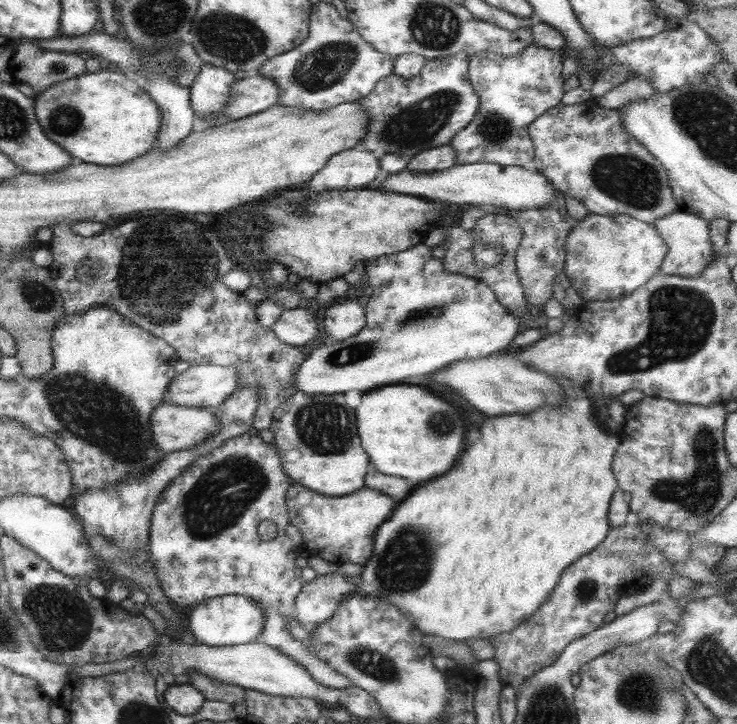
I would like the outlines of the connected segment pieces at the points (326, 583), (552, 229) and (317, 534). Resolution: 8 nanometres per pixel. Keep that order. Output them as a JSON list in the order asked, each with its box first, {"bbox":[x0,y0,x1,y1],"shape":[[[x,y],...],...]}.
[{"bbox":[293,572,351,628],"shape":[[[339,572],[316,577],[304,582],[293,606],[294,619],[302,626],[314,628],[334,616],[344,594],[350,592],[351,582]]]},{"bbox":[460,204,577,306],"shape":[[[548,204],[544,208],[530,208],[529,210],[510,210],[504,207],[474,206],[466,210],[460,218],[460,226],[466,230],[472,230],[474,225],[485,215],[504,214],[510,216],[522,227],[522,240],[516,251],[516,272],[520,278],[524,297],[534,306],[543,306],[552,297],[552,288],[556,280],[556,274],[563,272],[566,253],[564,244],[568,232],[577,223],[569,216],[565,218],[560,214],[555,205]]]},{"bbox":[286,482,396,566],"shape":[[[292,482],[287,490],[286,506],[289,524],[300,530],[302,546],[310,556],[320,556],[338,566],[344,562],[364,566],[372,556],[374,535],[378,527],[392,516],[396,502],[374,490],[329,497]]]}]

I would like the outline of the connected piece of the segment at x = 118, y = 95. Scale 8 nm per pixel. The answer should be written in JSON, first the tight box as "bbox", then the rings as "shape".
{"bbox":[35,71,160,166],"shape":[[[119,71],[86,72],[35,95],[35,115],[46,136],[64,148],[73,160],[118,166],[147,154],[157,142],[160,107],[145,88],[144,76],[127,76]]]}

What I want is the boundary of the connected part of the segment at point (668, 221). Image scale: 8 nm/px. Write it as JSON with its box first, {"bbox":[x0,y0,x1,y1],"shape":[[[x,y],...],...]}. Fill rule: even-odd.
{"bbox":[652,212,714,277],"shape":[[[674,212],[652,223],[658,231],[658,235],[668,247],[668,252],[659,268],[660,272],[667,276],[698,277],[699,274],[712,262],[714,247],[710,241],[710,227],[706,220],[689,213]]]}

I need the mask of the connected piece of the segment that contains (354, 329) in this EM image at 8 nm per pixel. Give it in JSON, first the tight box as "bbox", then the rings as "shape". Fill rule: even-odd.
{"bbox":[321,296,365,344],"shape":[[[344,296],[321,314],[321,340],[330,344],[349,339],[365,327],[365,318],[365,308],[358,299]]]}

